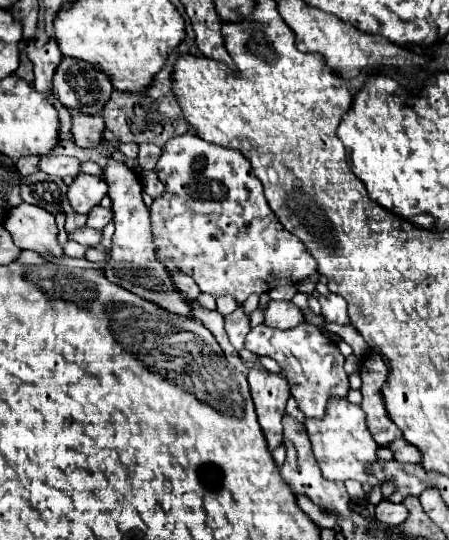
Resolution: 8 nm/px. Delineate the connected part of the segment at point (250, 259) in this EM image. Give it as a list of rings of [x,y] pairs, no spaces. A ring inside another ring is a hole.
[[[181,135],[169,139],[163,147],[163,155],[155,167],[165,191],[151,203],[151,229],[157,259],[169,273],[183,271],[193,277],[203,293],[213,297],[231,295],[237,301],[237,309],[224,318],[225,331],[231,345],[243,349],[245,335],[249,333],[249,315],[243,313],[243,301],[251,293],[267,293],[279,285],[297,285],[317,271],[317,261],[305,249],[305,245],[285,231],[275,219],[267,199],[263,195],[261,181],[253,175],[251,163],[237,149],[225,149],[221,145],[209,145],[197,135]]]

